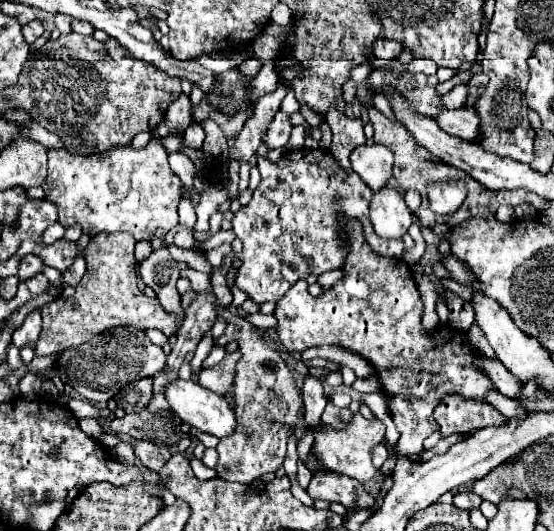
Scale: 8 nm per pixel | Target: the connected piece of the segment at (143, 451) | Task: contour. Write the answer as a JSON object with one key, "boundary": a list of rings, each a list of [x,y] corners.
{"boundary":[[[132,439],[132,447],[136,457],[142,461],[142,465],[150,467],[150,469],[162,469],[164,463],[168,461],[168,457],[172,457],[168,447],[154,447],[148,441],[140,441],[140,439]]]}

